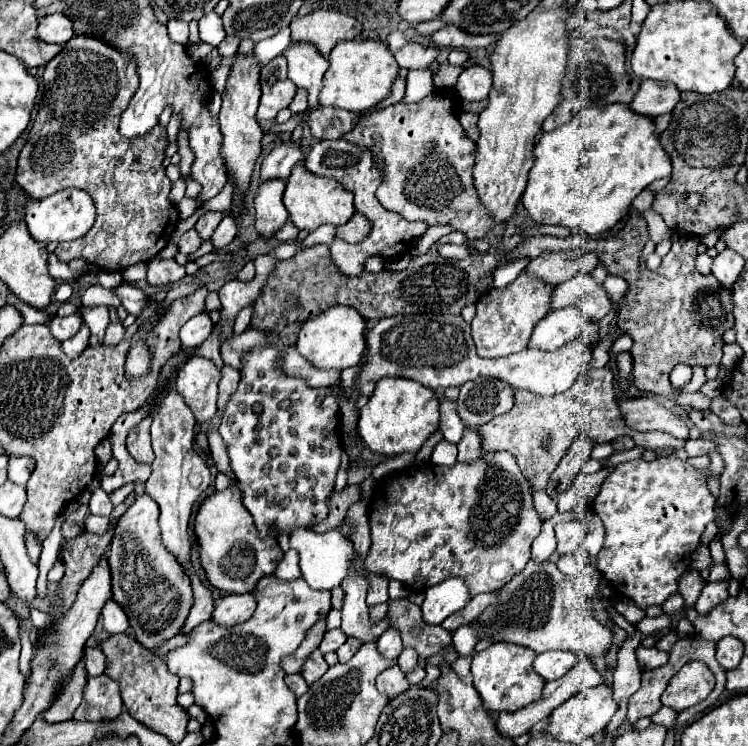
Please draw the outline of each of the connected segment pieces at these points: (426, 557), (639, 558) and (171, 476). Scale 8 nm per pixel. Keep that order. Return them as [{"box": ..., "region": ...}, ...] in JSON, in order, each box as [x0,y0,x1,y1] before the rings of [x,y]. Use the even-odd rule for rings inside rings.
[{"box":[366,452,542,596],"region":[[[508,452],[484,454],[474,464],[458,462],[446,468],[428,462],[420,468],[402,470],[374,486],[368,510],[372,546],[366,558],[366,570],[400,580],[410,590],[426,590],[452,576],[464,578],[472,596],[498,590],[526,566],[532,540],[542,528],[542,518],[534,510],[530,484]]]},{"box":[594,453,725,608],"region":[[[709,453],[708,470],[694,470],[688,462],[675,456],[661,457],[652,462],[632,460],[618,464],[616,470],[604,480],[600,494],[594,500],[594,512],[604,522],[606,534],[604,545],[598,554],[598,570],[614,586],[614,590],[638,608],[648,608],[652,604],[664,604],[668,596],[678,592],[678,580],[690,566],[690,554],[700,544],[700,534],[706,524],[716,518],[714,504],[716,496],[707,487],[708,479],[723,472],[725,464],[720,453]]]},{"box":[146,390,212,564],"region":[[[176,390],[168,392],[162,398],[162,404],[158,404],[152,416],[154,422],[150,434],[156,458],[152,464],[152,474],[146,480],[146,494],[160,506],[162,542],[180,560],[180,564],[184,564],[184,560],[190,560],[188,522],[192,506],[198,500],[198,496],[210,486],[212,476],[204,458],[194,450],[194,436],[196,436],[194,414],[190,412],[190,408],[186,408],[184,400],[176,396]]]}]

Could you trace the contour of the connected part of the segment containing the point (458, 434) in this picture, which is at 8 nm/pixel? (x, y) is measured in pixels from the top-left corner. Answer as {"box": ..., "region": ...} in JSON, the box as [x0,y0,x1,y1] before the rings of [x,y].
{"box":[440,396,464,444],"region":[[[440,396],[440,432],[444,434],[444,440],[458,444],[462,440],[464,424],[458,420],[458,414],[454,414],[454,404],[456,402],[448,402]]]}

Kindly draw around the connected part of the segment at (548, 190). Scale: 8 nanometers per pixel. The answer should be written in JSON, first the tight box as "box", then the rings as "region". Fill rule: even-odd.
{"box":[522,80,680,234],"region":[[[644,80],[630,106],[584,108],[568,124],[546,132],[532,150],[534,164],[528,172],[528,188],[522,194],[528,216],[538,224],[580,228],[586,234],[610,230],[628,214],[630,202],[648,184],[670,176],[670,158],[654,134],[650,118],[670,114],[678,100],[680,92],[672,84]]]}

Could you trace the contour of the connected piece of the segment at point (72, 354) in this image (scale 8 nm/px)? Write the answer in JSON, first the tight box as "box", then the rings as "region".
{"box":[62,326,90,358],"region":[[[82,326],[76,336],[62,342],[62,352],[66,352],[68,358],[78,358],[82,354],[82,350],[88,346],[88,336],[90,336],[90,332],[86,330],[86,326]]]}

